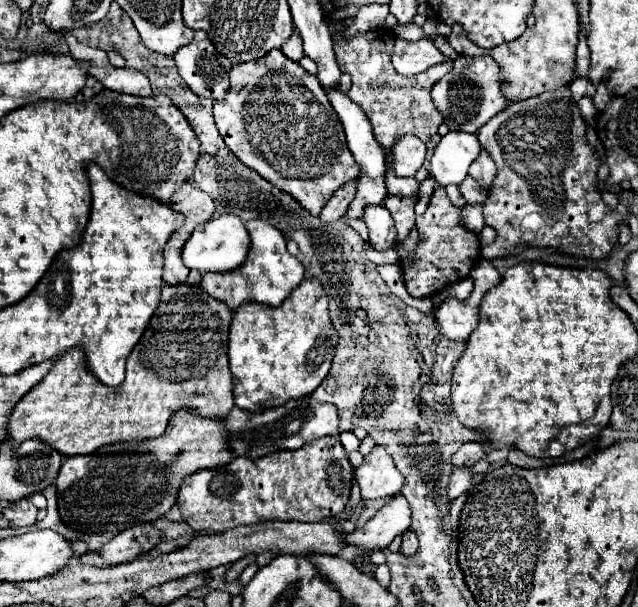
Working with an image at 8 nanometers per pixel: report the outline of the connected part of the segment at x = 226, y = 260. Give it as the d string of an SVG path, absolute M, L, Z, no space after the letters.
M224 214L208 220L206 224L200 224L200 228L194 230L190 240L184 244L182 260L188 268L198 270L200 274L232 272L234 268L240 268L244 264L248 250L250 250L250 236L242 220L238 220L238 216L234 214Z

